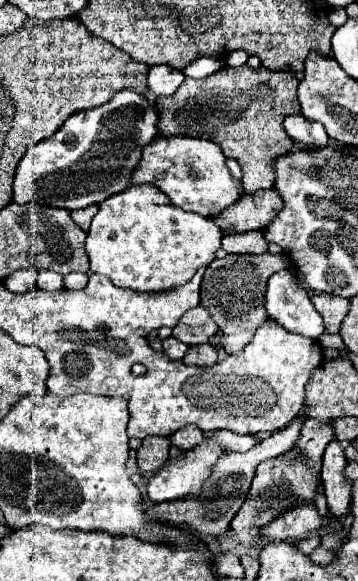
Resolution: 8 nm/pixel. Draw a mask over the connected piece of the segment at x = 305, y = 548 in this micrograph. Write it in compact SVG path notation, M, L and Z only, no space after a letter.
M311 536L311 538L307 538L307 540L299 540L299 542L295 544L295 548L301 550L303 554L311 554L311 552L319 546L319 542L321 542L319 536Z

